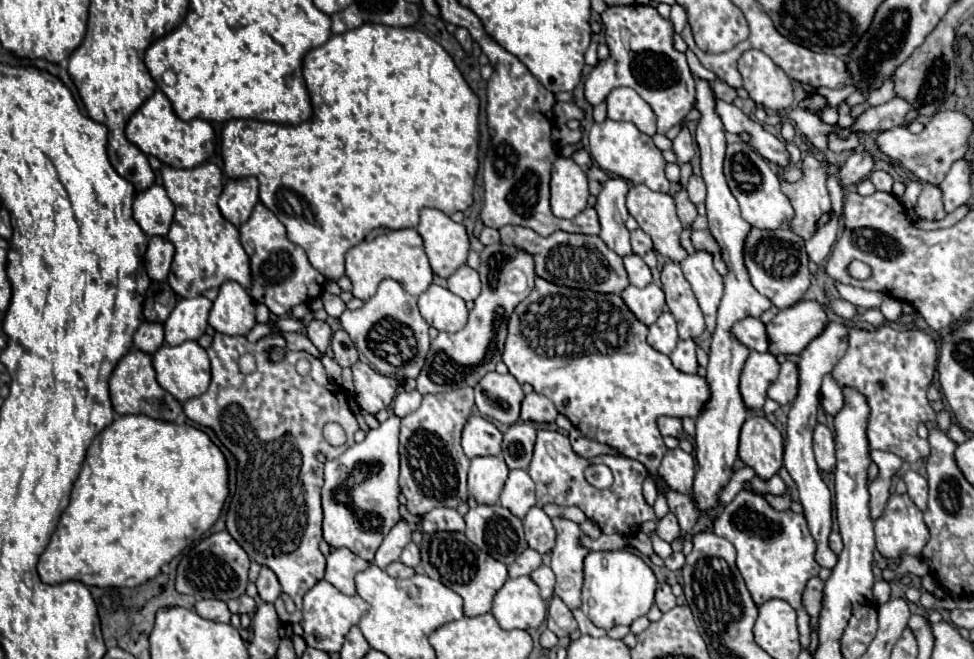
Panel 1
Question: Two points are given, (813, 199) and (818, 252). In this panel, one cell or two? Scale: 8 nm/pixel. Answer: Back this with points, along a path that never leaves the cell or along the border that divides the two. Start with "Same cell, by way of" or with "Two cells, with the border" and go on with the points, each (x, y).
Two cells, with the border (805, 240), (811, 239), (816, 234), (816, 231), (822, 225), (825, 225), (829, 221), (829, 218), (831, 217), (831, 214), (833, 212)

